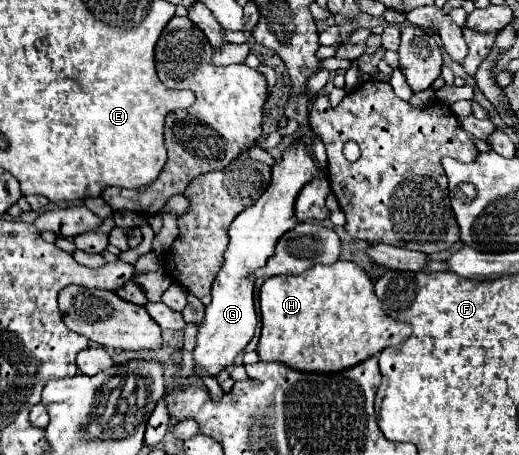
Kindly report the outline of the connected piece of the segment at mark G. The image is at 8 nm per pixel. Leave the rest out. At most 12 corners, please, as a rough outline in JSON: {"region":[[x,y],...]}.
{"region":[[297,140],[229,228],[193,360],[217,376],[257,326],[255,270],[323,178]]}

